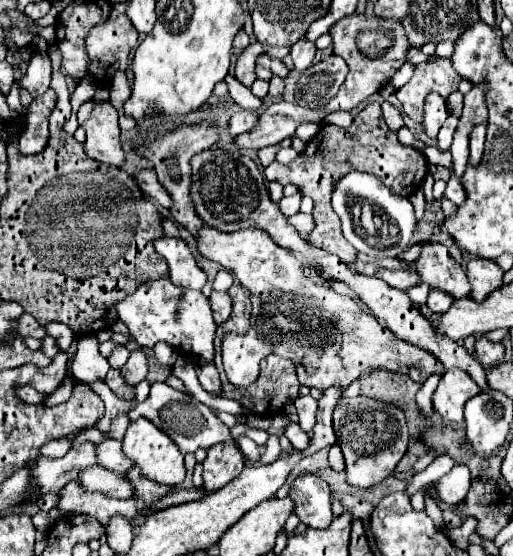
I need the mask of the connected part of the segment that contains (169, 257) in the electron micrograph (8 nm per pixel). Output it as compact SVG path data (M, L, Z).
M161 237L155 241L155 249L169 263L169 279L175 285L181 285L185 289L203 289L203 285L207 283L207 275L197 265L191 249L183 239Z

